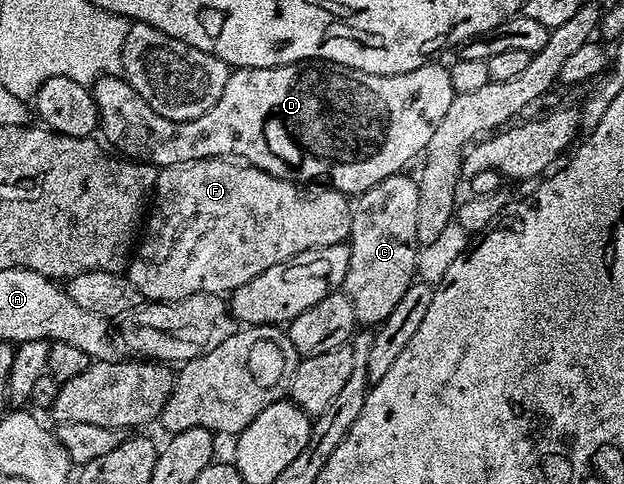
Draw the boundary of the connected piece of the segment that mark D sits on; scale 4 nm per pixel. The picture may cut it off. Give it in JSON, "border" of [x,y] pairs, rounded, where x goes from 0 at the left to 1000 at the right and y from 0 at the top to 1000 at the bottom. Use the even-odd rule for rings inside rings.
{"border":[[[486,128],[481,132],[457,132],[447,140],[378,140],[370,147],[365,161],[365,178],[359,186],[359,194],[353,202],[353,211],[346,211],[346,219],[333,236],[327,236],[313,248],[271,248],[263,244],[263,236],[250,236],[250,227],[244,227],[244,219],[237,219],[237,211],[231,211],[231,202],[224,202],[224,194],[207,165],[194,155],[163,157],[162,163],[149,167],[147,188],[151,192],[151,209],[157,221],[157,246],[160,250],[160,273],[170,279],[168,295],[171,300],[184,298],[191,306],[197,324],[207,326],[215,335],[226,335],[234,343],[248,343],[255,349],[280,347],[284,339],[311,339],[316,331],[361,331],[364,326],[380,326],[383,333],[393,335],[402,347],[415,347],[429,360],[436,360],[450,372],[466,370],[465,339],[471,345],[470,362],[479,374],[484,372],[511,372],[511,382],[521,384],[524,390],[545,397],[550,401],[579,401],[596,393],[609,376],[615,376],[615,368],[623,364],[636,364],[651,347],[663,329],[675,324],[683,312],[683,304],[692,293],[692,281],[699,277],[699,264],[705,260],[705,252],[715,236],[718,223],[724,219],[729,202],[729,186],[724,178],[724,161],[721,159],[720,138],[696,132],[702,128],[686,128],[679,136],[673,136],[659,149],[647,153],[635,153],[633,157],[611,157],[609,153],[590,153],[583,145],[571,145],[559,140],[550,132],[526,132],[521,128]]]}

